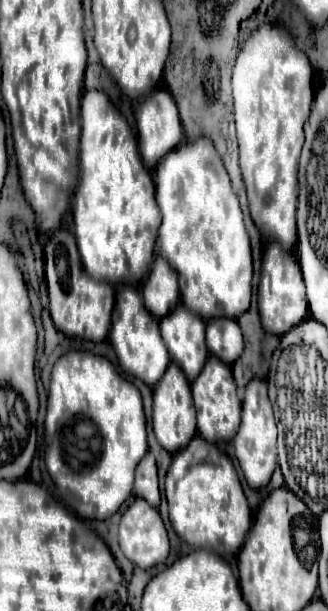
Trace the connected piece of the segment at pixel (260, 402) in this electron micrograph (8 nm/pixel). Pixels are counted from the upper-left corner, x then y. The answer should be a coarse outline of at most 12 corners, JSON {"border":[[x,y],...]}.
{"border":[[268,384],[244,392],[236,458],[252,488],[276,468],[276,420]]}

